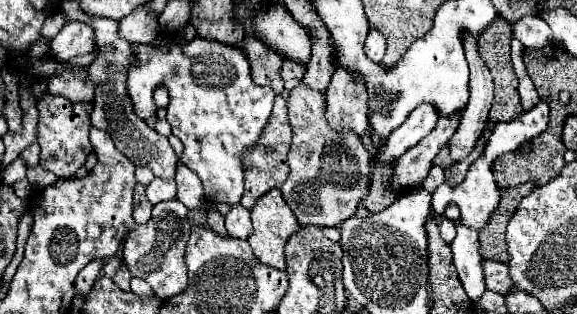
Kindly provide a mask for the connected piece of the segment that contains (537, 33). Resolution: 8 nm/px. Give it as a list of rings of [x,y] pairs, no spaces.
[[[536,16],[520,18],[516,24],[512,24],[512,34],[524,44],[524,48],[544,48],[552,42],[550,26]]]

